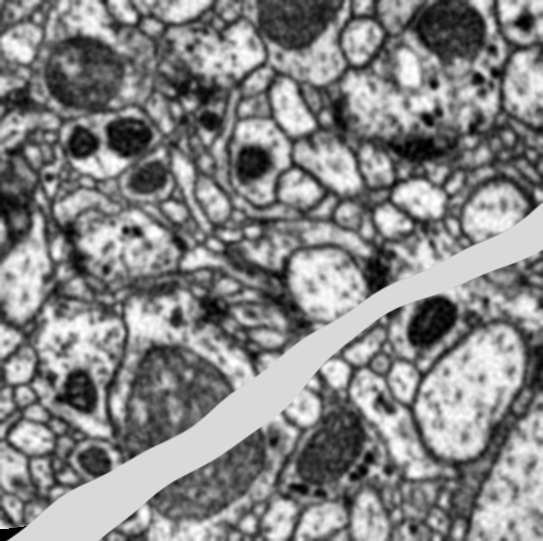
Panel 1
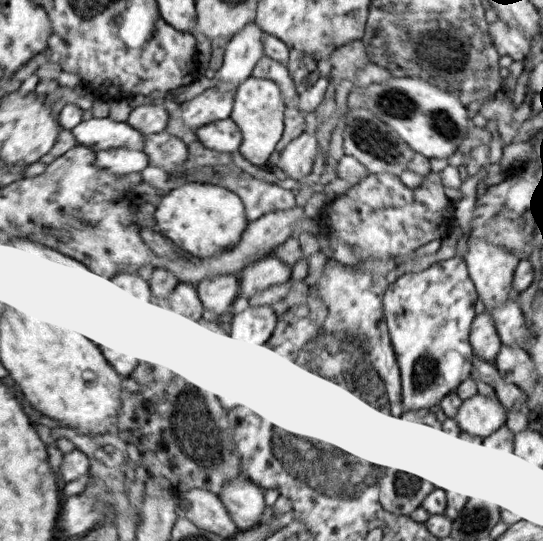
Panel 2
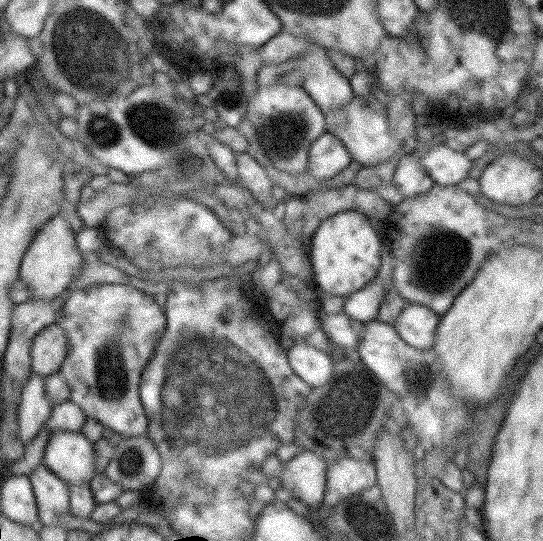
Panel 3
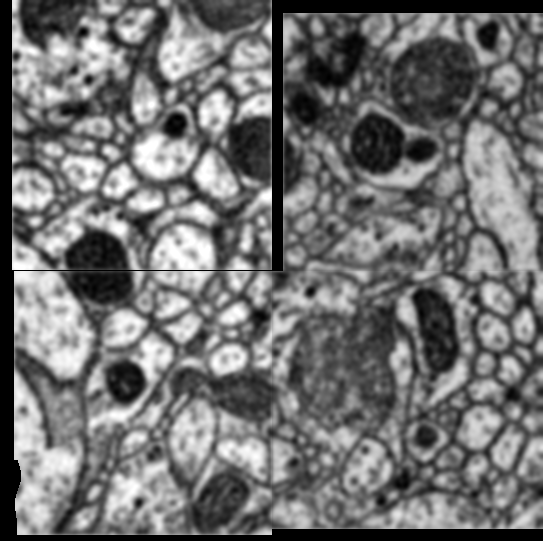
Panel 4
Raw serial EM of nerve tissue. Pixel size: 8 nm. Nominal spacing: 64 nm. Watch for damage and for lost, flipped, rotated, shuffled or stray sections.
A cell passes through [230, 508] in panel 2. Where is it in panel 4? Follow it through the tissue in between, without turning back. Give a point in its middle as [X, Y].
[278, 461]

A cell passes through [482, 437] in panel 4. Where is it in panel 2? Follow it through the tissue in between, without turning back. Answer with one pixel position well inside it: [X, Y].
[480, 415]

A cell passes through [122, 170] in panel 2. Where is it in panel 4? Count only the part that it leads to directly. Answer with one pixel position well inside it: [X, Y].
[121, 180]

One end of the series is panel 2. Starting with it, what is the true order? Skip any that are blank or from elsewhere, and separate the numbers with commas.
2, 1, 3, 4

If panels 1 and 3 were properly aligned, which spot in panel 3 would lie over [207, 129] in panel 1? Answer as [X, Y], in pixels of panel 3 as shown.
[228, 109]

